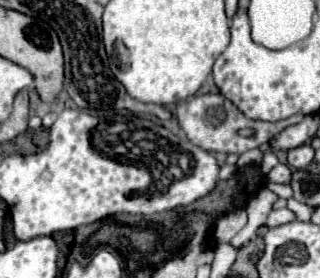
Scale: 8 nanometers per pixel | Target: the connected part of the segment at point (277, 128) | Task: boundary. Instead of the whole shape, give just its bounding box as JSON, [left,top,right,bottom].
[176,92,304,154]

